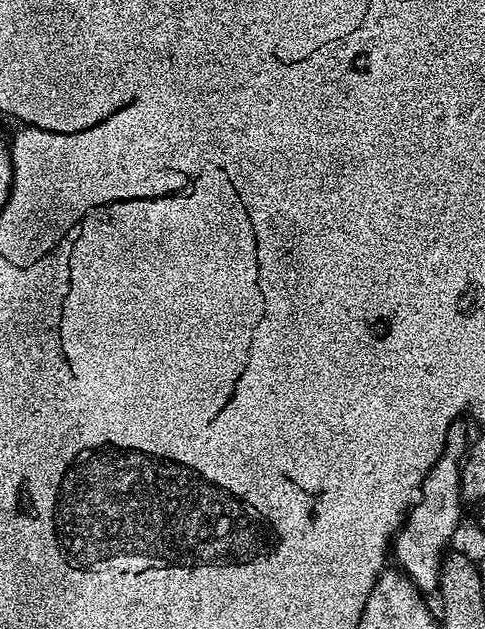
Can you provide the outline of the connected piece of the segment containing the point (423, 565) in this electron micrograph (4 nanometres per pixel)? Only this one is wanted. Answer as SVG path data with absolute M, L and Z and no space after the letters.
M442 452L439 455L428 475L421 481L419 495L392 543L392 557L397 561L395 564L424 595L433 594L437 590L442 558L448 547L446 545L455 535L460 523L464 508L461 497L461 468L464 460L461 453Z

